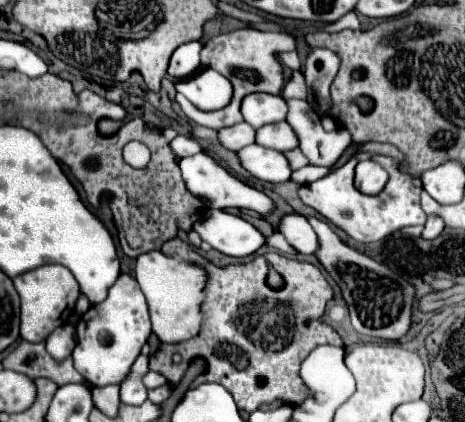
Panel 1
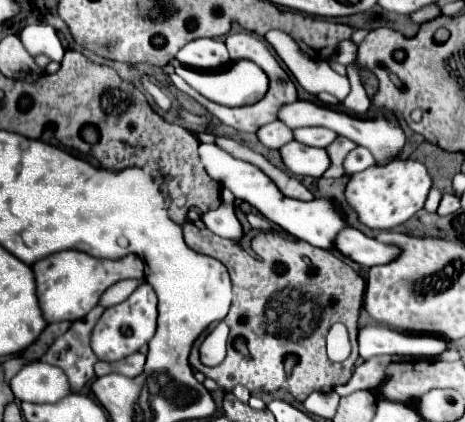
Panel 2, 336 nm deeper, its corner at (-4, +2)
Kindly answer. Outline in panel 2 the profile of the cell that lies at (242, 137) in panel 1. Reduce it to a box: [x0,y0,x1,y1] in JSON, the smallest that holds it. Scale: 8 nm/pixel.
[256,121,294,149]

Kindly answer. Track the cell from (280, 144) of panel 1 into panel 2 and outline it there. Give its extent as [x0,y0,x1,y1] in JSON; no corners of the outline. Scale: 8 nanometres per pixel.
[294,127,338,147]

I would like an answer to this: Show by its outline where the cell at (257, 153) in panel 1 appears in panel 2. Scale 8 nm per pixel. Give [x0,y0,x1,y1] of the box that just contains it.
[280,141,330,177]

